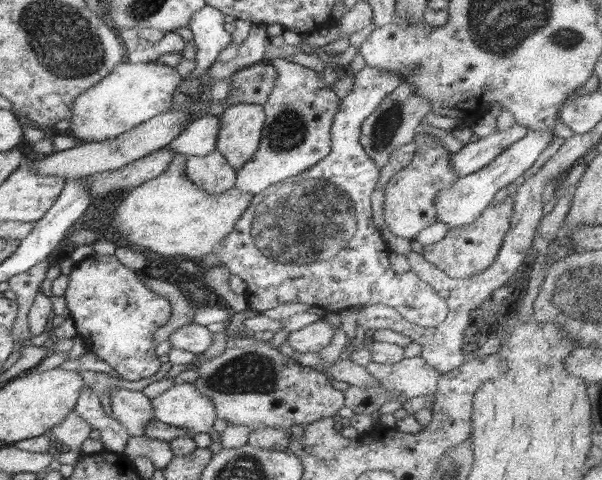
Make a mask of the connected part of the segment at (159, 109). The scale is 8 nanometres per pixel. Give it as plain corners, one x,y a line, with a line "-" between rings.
160,61
147,63
122,62
96,85
89,87
74,99
68,119
68,135
77,143
114,139
142,126
146,121
170,111
177,87
184,81
176,68

